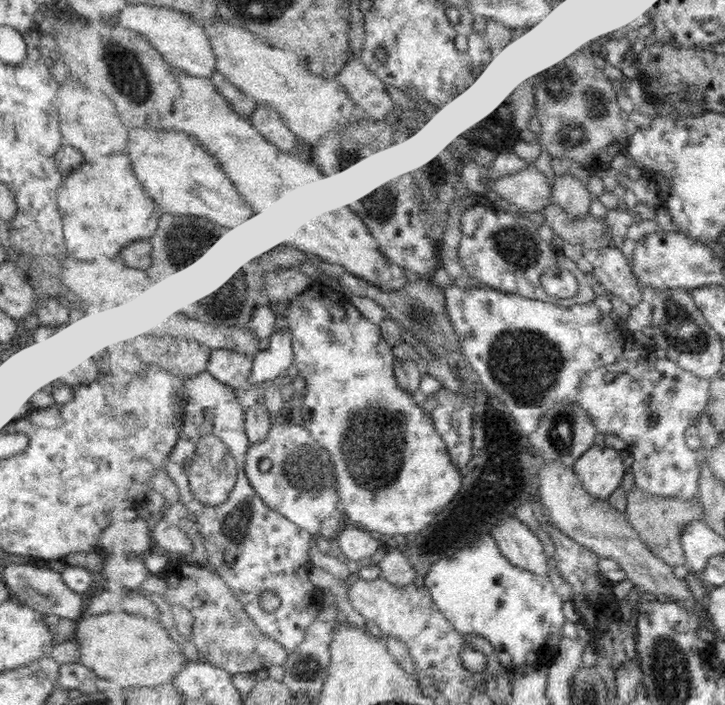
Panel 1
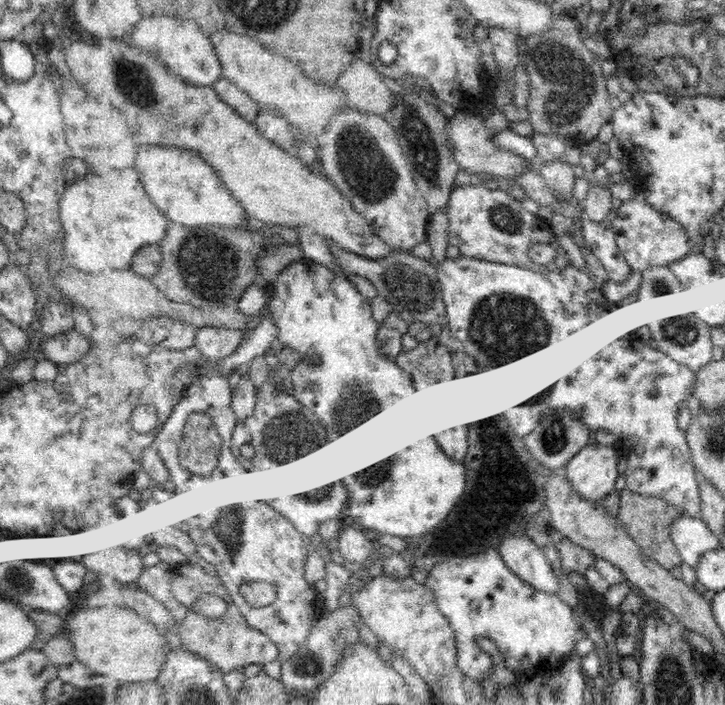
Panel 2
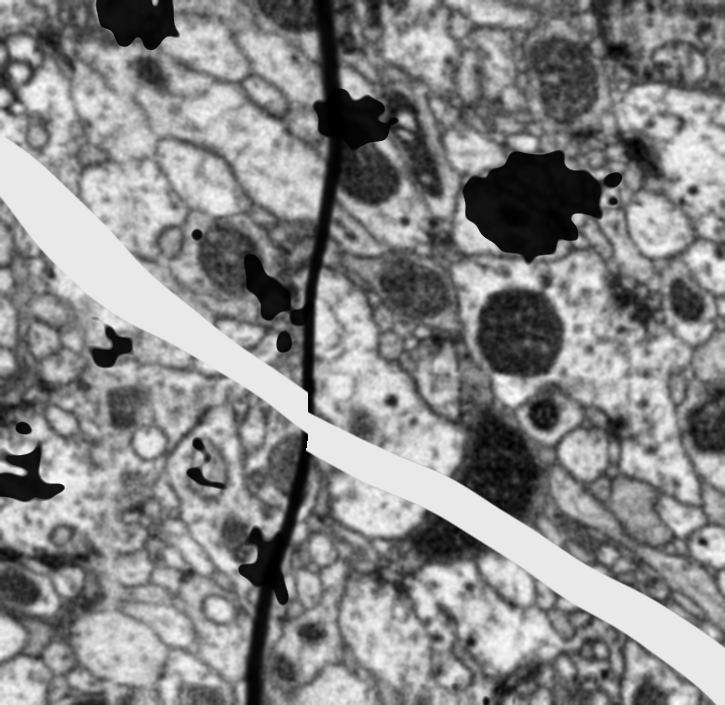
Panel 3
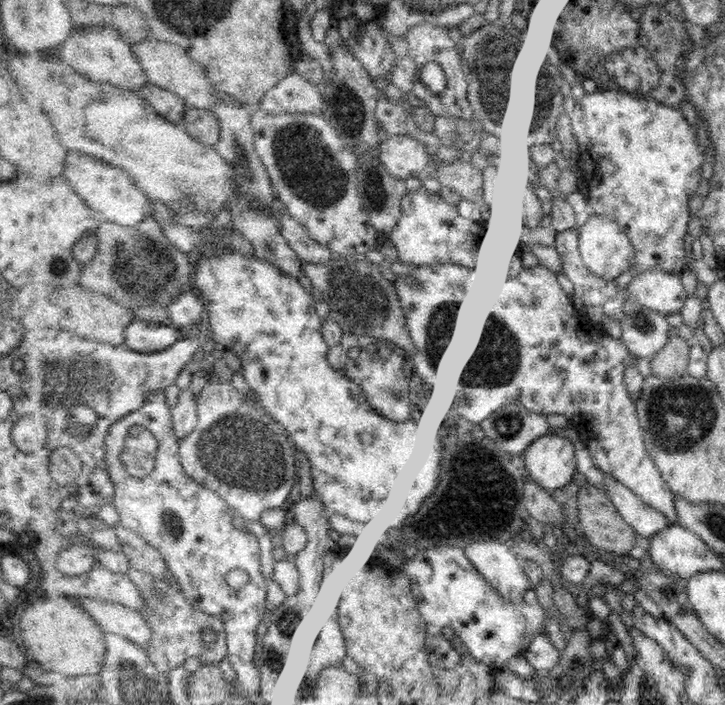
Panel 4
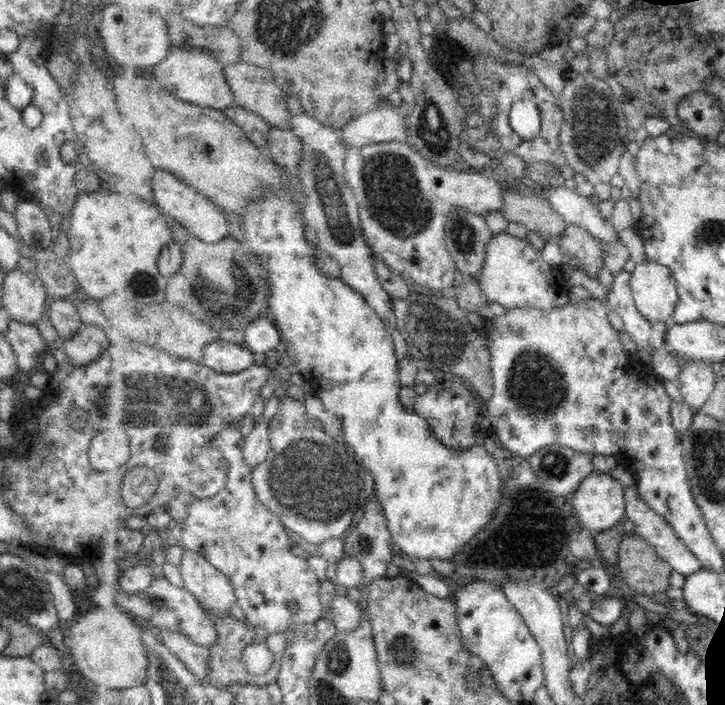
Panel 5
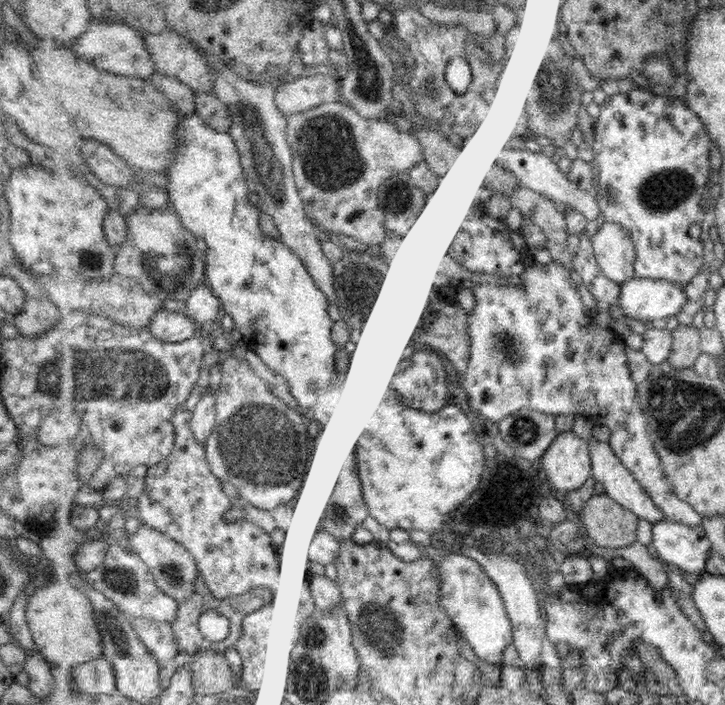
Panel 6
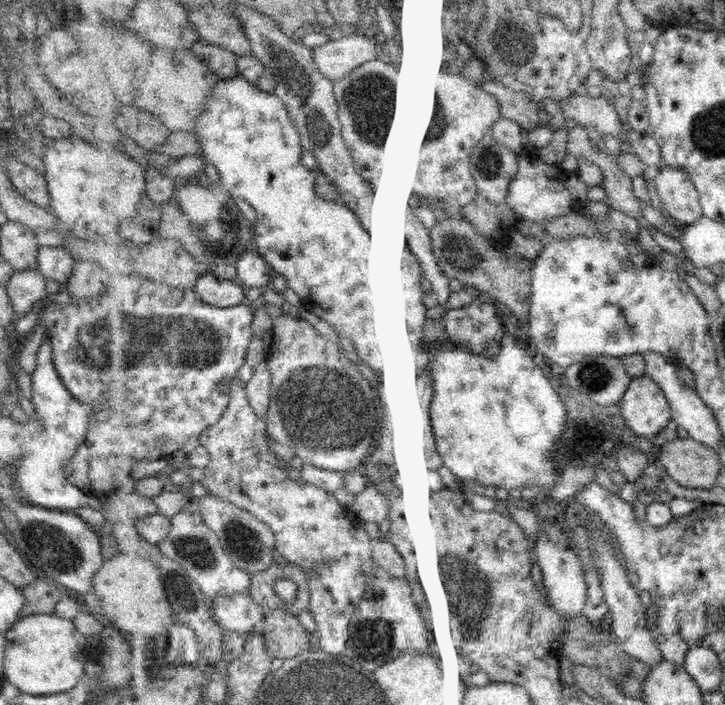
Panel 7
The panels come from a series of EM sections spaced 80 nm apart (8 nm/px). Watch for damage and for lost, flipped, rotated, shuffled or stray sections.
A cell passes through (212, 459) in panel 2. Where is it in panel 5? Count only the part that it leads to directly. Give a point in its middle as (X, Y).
(138, 387)

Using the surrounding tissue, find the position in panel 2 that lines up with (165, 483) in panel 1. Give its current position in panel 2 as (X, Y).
(149, 455)

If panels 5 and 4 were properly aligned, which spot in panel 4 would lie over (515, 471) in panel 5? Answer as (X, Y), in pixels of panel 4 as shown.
(468, 438)

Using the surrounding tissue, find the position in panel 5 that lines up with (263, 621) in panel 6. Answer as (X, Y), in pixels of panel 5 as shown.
(308, 656)

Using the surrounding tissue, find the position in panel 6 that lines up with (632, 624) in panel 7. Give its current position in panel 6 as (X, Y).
(548, 681)

